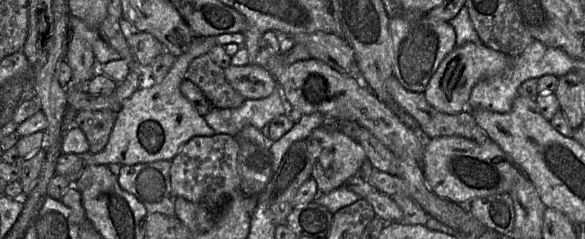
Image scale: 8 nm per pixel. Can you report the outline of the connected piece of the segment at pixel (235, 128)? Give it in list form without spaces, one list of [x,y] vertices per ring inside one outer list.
[[[280,87],[262,99],[245,99],[237,108],[217,109],[212,107],[204,115],[207,124],[216,132],[236,137],[246,126],[262,129],[277,116],[285,114],[287,102]]]

